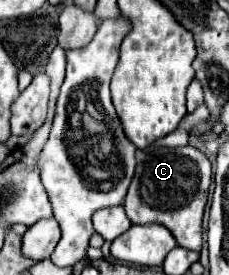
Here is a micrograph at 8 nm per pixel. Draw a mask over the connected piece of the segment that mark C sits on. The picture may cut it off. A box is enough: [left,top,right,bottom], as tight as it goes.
[125,147,213,251]

